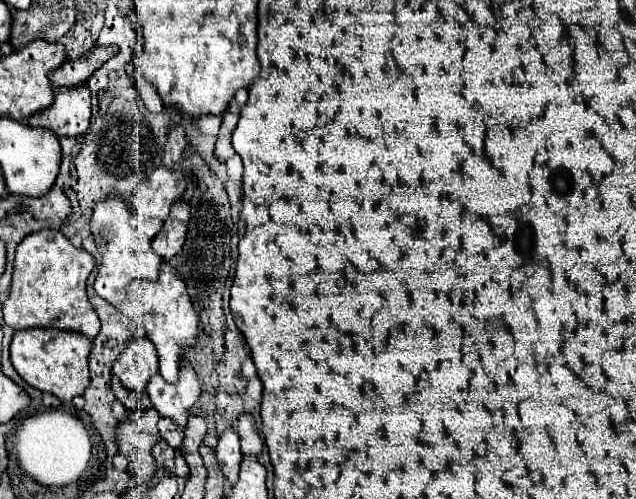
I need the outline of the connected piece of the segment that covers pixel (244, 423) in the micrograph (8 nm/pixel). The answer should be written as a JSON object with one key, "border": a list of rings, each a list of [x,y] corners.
{"border":[[[251,414],[239,416],[237,432],[239,432],[239,438],[241,438],[243,456],[257,456],[259,458],[263,442],[259,438],[259,432],[257,432],[257,426],[255,426],[255,420],[253,420]]]}

